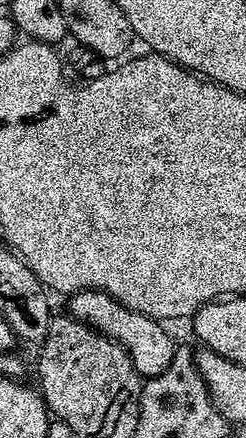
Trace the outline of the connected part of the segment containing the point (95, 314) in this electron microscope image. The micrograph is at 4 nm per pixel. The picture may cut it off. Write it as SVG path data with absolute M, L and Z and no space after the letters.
M82 291L80 294L72 296L69 303L71 303L70 314L74 318L88 324L127 351L136 371L142 375L142 378L150 379L161 376L174 360L176 342L173 343L164 328L166 326L158 320L127 310L121 303L115 302L111 296L99 291Z

